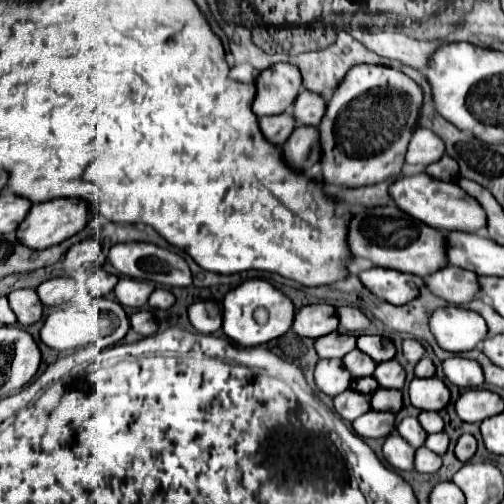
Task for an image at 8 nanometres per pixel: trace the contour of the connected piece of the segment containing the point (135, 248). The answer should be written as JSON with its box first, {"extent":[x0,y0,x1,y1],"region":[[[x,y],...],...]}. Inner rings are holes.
{"extent":[108,241,192,287],"region":[[[130,241],[130,243],[118,243],[108,251],[110,263],[124,275],[134,279],[144,279],[152,283],[160,283],[166,287],[188,287],[192,285],[192,273],[188,263],[174,251],[168,251],[164,247],[158,247],[154,243],[144,241]]]}

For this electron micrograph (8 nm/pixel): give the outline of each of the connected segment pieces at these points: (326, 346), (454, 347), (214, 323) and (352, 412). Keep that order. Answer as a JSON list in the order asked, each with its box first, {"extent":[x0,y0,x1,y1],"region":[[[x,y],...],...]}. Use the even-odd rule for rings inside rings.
[{"extent":[316,331,356,359],"region":[[[334,331],[316,339],[316,351],[322,359],[342,359],[352,349],[356,349],[356,335],[352,333]]]},{"extent":[430,305,488,353],"region":[[[458,305],[436,309],[430,317],[430,329],[438,345],[452,353],[472,351],[488,335],[488,325],[482,315]]]},{"extent":[188,301,222,333],"region":[[[198,301],[190,305],[188,317],[200,333],[216,333],[222,327],[222,309],[216,301]]]},{"extent":[334,389,372,423],"region":[[[346,389],[338,397],[334,397],[334,409],[340,413],[342,419],[352,423],[360,415],[368,413],[372,407],[370,407],[370,397],[368,395],[362,395],[354,389]]]}]

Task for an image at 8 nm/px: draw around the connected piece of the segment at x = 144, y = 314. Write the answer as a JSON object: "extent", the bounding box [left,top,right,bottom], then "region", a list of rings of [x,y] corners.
{"extent":[130,309,158,337],"region":[[[140,309],[136,311],[132,317],[130,317],[130,325],[136,333],[140,333],[142,337],[148,337],[148,335],[154,335],[158,331],[158,323],[152,315],[150,309]]]}

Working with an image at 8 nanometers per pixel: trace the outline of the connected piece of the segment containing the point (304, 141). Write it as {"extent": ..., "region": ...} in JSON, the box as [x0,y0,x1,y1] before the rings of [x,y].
{"extent":[282,125,320,171],"region":[[[298,125],[290,139],[282,145],[288,165],[298,167],[302,171],[310,169],[320,161],[320,137],[318,127]]]}

